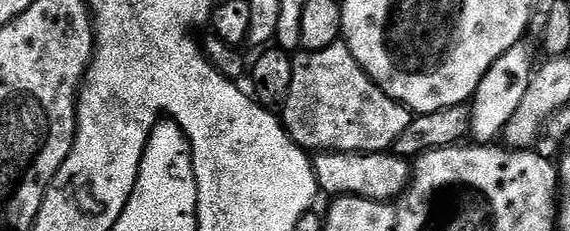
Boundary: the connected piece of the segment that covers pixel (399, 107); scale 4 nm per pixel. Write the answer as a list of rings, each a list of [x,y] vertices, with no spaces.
[[[340,42],[329,46],[328,48],[322,48],[316,52],[310,53],[306,57],[308,60],[301,64],[301,67],[296,71],[295,81],[291,87],[291,96],[285,101],[285,109],[287,108],[287,116],[285,115],[285,123],[287,131],[291,133],[293,139],[298,144],[303,145],[308,150],[330,150],[333,152],[386,152],[397,142],[397,138],[401,138],[401,134],[405,134],[405,128],[409,126],[409,122],[413,119],[413,113],[407,105],[402,104],[400,100],[394,100],[394,98],[383,89],[382,85],[367,73],[366,68],[360,64],[359,60],[355,56],[355,53],[351,51],[350,47],[346,43]]]

